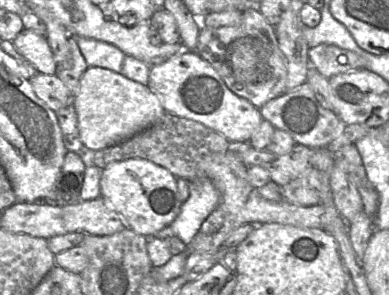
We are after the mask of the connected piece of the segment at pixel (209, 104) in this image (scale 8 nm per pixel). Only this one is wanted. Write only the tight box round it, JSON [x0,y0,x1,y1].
[73,49,263,151]

